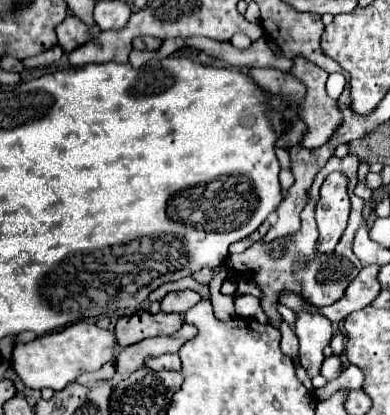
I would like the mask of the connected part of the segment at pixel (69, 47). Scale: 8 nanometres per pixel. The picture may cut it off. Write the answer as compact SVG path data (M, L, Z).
M68 16L62 26L56 28L56 34L58 34L58 44L60 48L70 54L72 50L76 50L78 46L86 44L90 38L96 38L101 32L100 28L95 25L94 28L88 28L86 24L82 24L78 18L74 16Z

